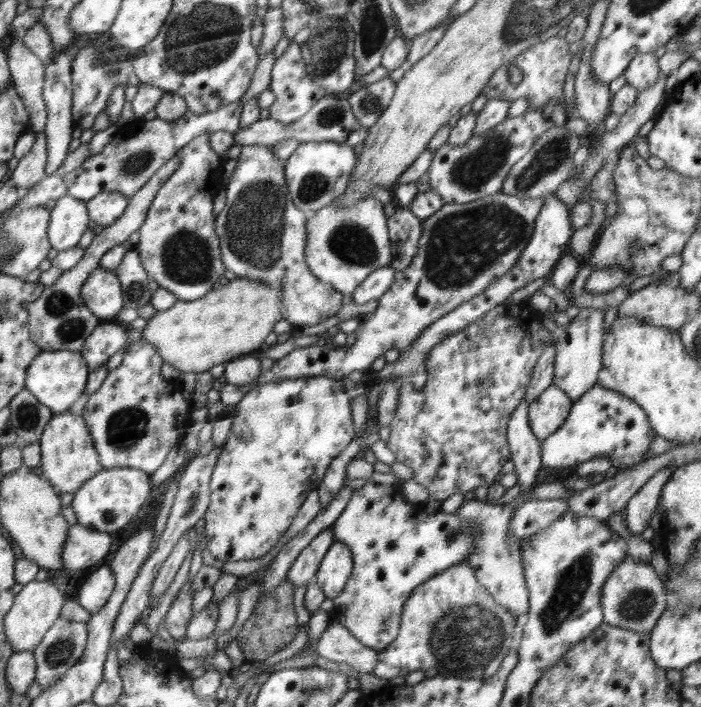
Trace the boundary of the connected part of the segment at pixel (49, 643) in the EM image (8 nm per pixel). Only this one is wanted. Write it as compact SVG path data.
M66 613L46 631L32 654L36 660L35 681L42 690L56 684L83 655L87 645L87 624L74 622Z

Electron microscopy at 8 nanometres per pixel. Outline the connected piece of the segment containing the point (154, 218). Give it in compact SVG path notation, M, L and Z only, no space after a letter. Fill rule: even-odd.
M201 134L193 138L177 154L179 165L157 191L150 208L147 210L144 222L138 229L139 241L133 247L141 258L142 266L150 277L154 287L162 287L175 294L180 301L196 300L208 294L218 285L218 278L224 276L226 269L221 261L221 250L218 235L215 233L215 218L212 213L212 200L220 191L214 188L221 180L220 171L223 161L219 154L211 149L209 134Z

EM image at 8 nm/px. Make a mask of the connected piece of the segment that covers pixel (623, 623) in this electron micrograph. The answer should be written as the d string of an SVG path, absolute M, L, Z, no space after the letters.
M631 556L624 557L616 565L601 590L603 622L636 632L651 631L669 603L667 586L654 567L650 563L636 562Z

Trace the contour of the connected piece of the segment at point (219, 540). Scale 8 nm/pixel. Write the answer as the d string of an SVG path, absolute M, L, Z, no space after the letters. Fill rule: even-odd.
M326 376L308 377L298 379L288 379L278 382L262 383L253 386L237 404L232 412L233 422L228 441L222 446L218 463L213 468L213 473L209 482L209 507L204 514L204 531L206 531L206 548L208 552L222 562L238 562L238 560L254 560L262 558L274 545L284 536L284 533L290 528L294 518L297 516L301 504L306 496L317 490L319 484L324 478L327 468L334 461L338 454L351 444L355 437L353 419L351 416L351 399L344 391L344 380L336 380Z

